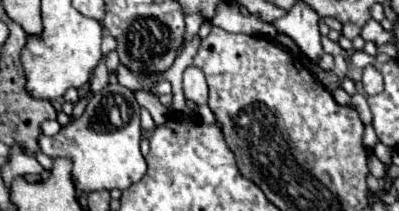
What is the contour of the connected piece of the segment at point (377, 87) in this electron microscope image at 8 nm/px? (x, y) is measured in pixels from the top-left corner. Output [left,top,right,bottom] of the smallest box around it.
[363,65,383,95]

